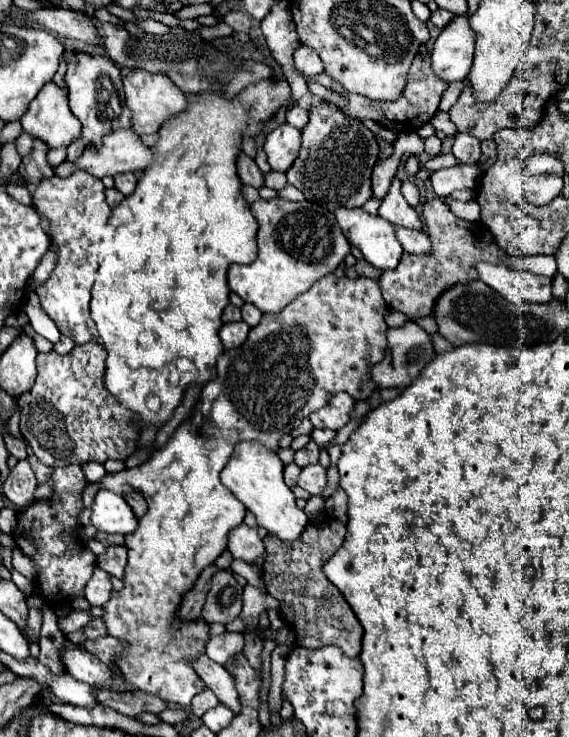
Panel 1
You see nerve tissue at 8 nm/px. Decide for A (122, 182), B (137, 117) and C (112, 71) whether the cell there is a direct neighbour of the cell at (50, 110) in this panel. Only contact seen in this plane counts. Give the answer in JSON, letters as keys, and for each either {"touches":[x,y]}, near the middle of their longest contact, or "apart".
{"A":"apart","B":"apart","C":{"touches":[73,113]}}

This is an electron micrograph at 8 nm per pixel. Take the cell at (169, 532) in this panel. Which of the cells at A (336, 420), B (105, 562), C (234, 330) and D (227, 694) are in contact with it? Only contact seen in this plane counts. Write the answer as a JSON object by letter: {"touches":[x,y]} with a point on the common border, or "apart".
{"A":{"touches":[334,395]},"B":{"touches":[126,561]},"C":{"touches":[241,344]},"D":{"touches":[197,672]}}

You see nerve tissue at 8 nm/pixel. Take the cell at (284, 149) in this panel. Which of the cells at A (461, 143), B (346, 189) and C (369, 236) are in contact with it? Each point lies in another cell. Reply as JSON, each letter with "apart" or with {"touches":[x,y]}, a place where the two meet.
{"A":"apart","B":{"touches":[298,153]},"C":"apart"}

